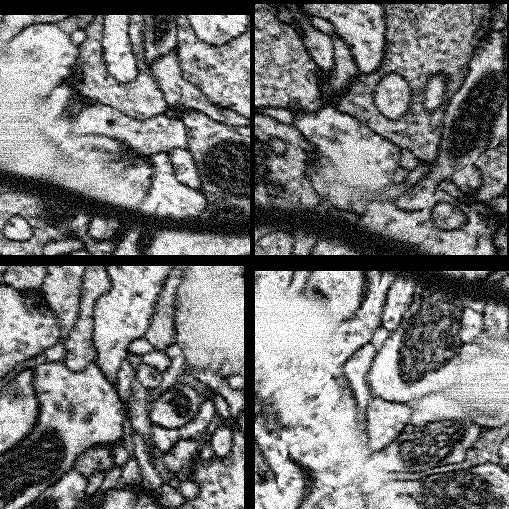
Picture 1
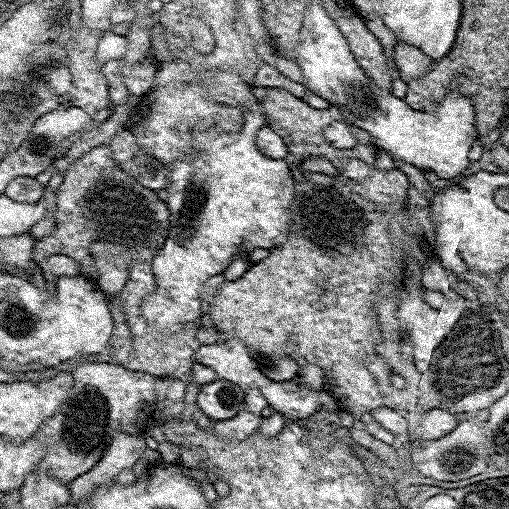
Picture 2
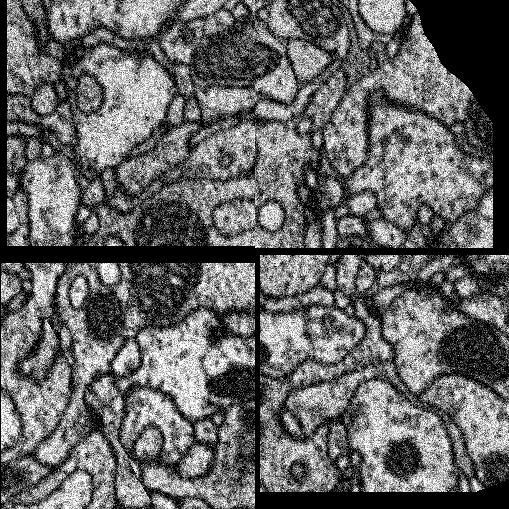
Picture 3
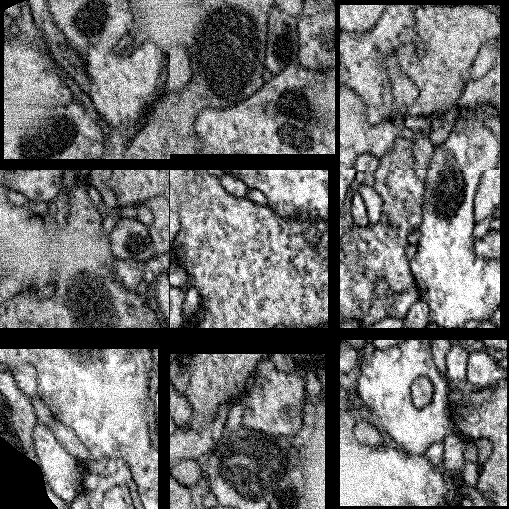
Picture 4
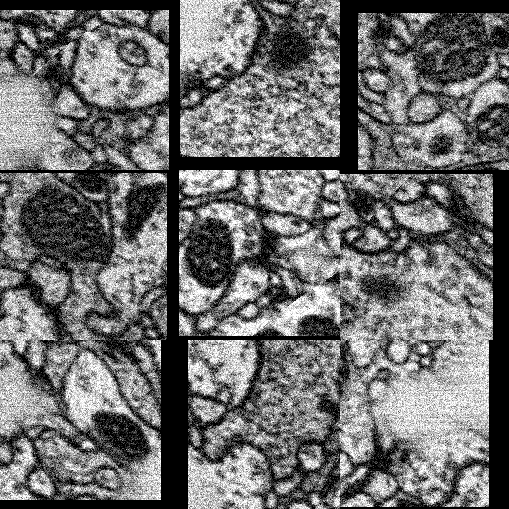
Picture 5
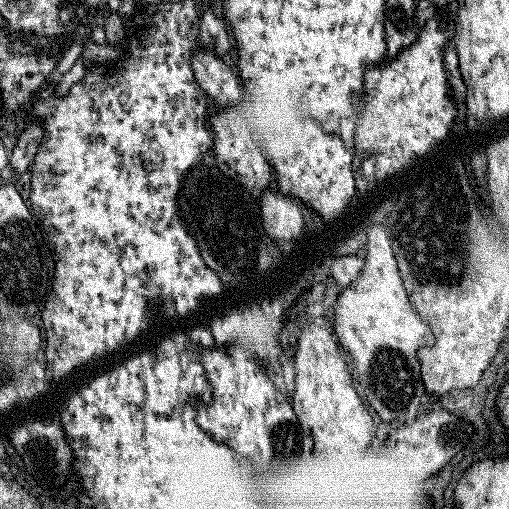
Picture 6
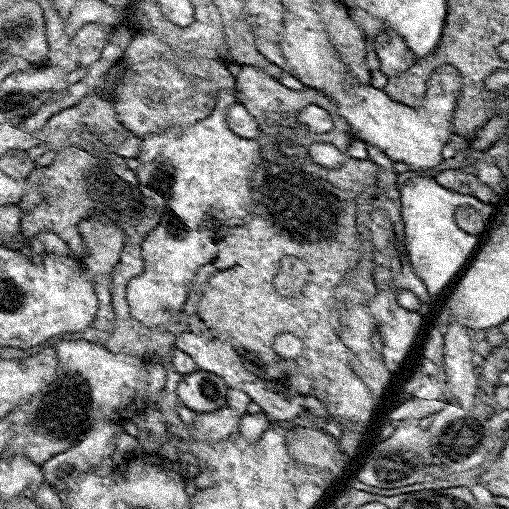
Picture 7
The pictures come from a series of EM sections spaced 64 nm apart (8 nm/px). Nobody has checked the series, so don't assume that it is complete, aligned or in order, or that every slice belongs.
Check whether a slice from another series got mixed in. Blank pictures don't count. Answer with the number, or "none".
6

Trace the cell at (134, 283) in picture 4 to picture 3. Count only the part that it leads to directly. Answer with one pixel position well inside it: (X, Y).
(382, 233)

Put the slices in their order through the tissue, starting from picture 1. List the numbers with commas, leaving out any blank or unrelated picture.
1, 3, 7, 2, 5, 4

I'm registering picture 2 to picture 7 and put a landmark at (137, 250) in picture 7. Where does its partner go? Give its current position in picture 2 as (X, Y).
(148, 267)

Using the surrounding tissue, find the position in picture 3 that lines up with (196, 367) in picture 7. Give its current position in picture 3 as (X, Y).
(362, 264)

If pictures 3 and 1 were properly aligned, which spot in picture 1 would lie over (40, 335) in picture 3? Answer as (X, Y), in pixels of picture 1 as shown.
(281, 82)

